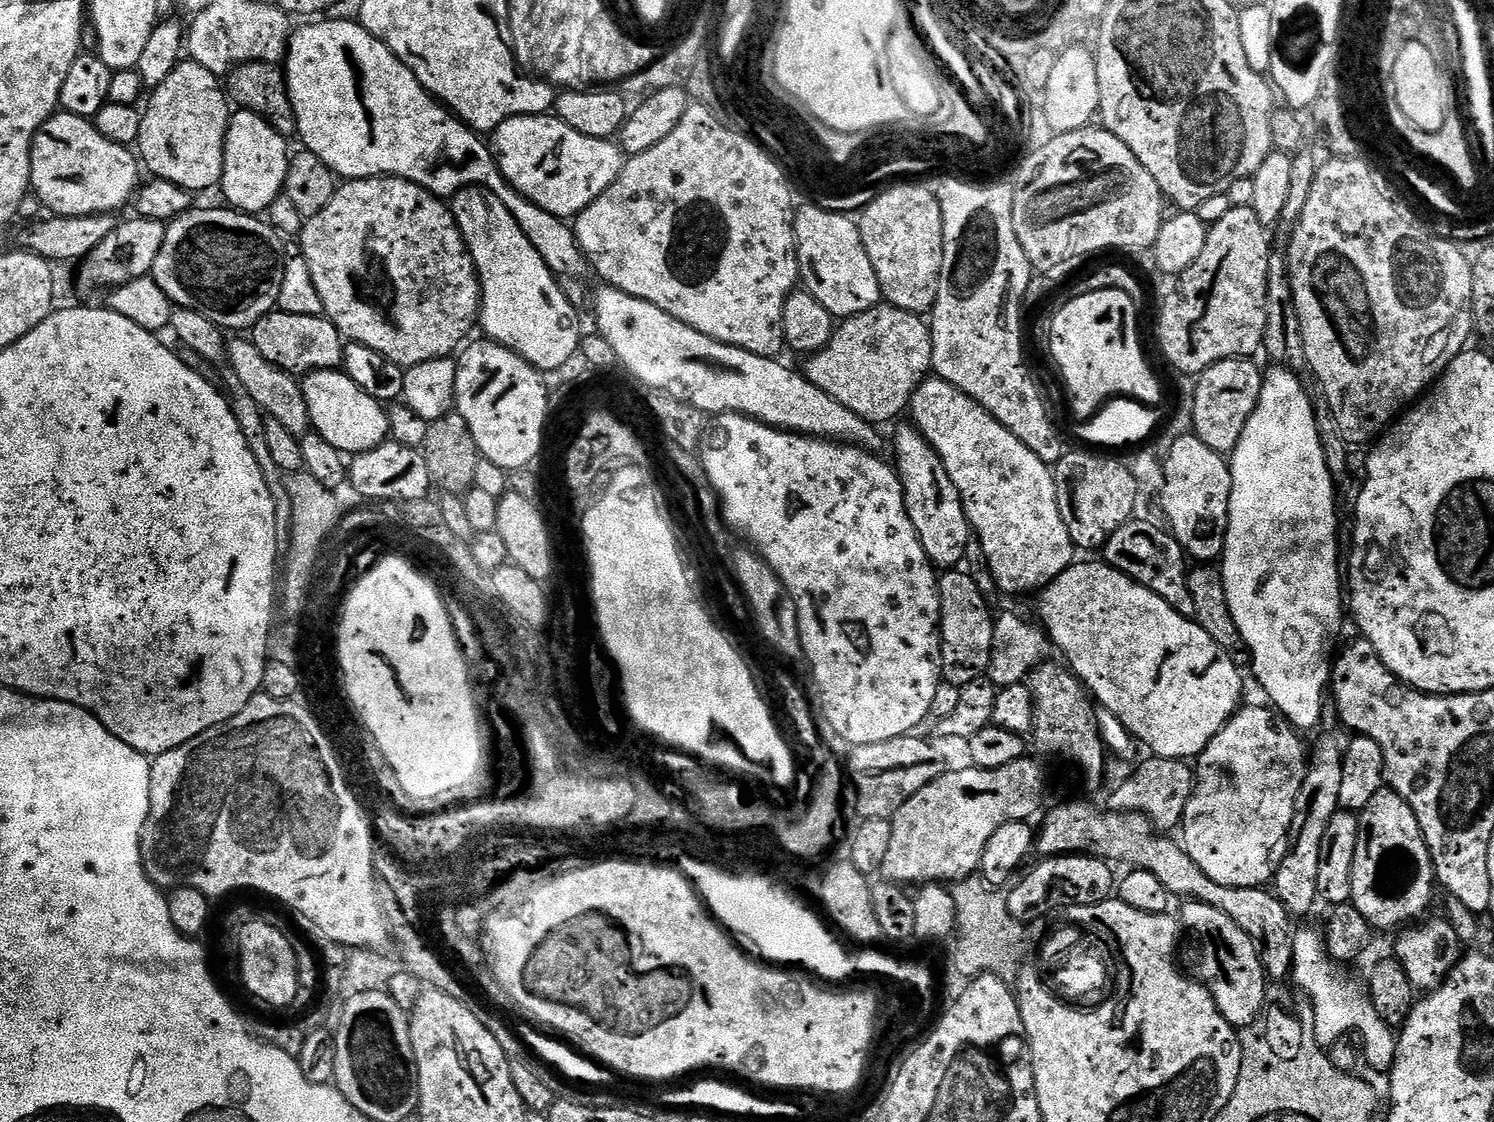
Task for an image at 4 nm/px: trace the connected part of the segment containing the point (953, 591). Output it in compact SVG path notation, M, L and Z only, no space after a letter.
M948 570L939 577L940 589L940 675L943 683L959 688L985 675L990 666L990 654L994 646L994 612L988 609L988 600L980 584L965 570Z

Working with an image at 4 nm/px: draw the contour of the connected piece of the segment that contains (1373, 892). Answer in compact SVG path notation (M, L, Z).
M1385 786L1366 802L1358 819L1360 829L1358 846L1354 850L1350 903L1374 930L1403 929L1425 915L1423 912L1432 904L1432 891L1438 888L1436 867L1418 826L1418 818L1400 795Z

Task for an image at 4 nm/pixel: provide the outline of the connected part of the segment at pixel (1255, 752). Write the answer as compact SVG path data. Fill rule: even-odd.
M1244 706L1237 710L1222 730L1214 734L1194 764L1195 784L1184 811L1182 847L1207 876L1222 886L1258 888L1273 879L1274 857L1285 847L1296 809L1296 795L1304 780L1306 748L1300 745L1301 737L1283 716L1271 707L1263 707Z

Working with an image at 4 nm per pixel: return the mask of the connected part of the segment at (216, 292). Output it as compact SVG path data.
M196 206L171 221L150 276L175 307L197 311L223 330L250 330L278 305L286 244L267 219L223 207Z

